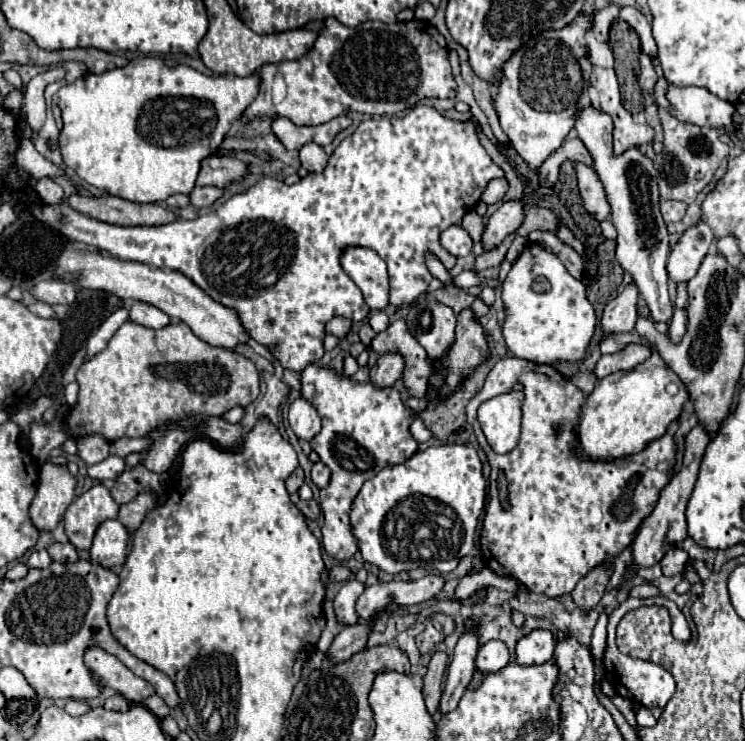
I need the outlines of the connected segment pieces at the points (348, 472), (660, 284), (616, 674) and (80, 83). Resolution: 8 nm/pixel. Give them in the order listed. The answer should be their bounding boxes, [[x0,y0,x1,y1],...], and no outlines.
[[301,364,417,562],[575,106,673,320],[605,596,691,708],[53,56,259,204]]

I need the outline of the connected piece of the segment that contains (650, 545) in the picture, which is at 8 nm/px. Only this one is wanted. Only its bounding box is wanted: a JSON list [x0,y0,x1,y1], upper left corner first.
[631,426,711,568]

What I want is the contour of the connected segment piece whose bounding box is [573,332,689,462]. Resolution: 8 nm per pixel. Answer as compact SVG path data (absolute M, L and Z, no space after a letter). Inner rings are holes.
M635 332L627 334L611 334L601 342L601 352L617 352L629 342L649 344L651 346L651 358L647 358L643 364L625 370L609 374L595 382L595 388L589 396L585 396L585 402L581 406L579 424L575 426L575 454L577 458L593 460L593 462L607 462L615 458L623 458L629 454L641 452L649 442L661 438L667 430L667 426L681 414L683 402L689 398L687 390L683 388L677 374L663 362L663 358L657 354L655 346L645 340L643 336ZM675 382L679 386L677 394L669 394L667 386Z

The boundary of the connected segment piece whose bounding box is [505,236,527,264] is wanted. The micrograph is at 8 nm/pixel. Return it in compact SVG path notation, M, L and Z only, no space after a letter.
M517 236L517 238L513 240L513 244L509 246L509 250L507 250L507 256L505 256L505 258L513 264L513 262L517 260L517 256L519 256L525 248L527 248L527 240L525 240L523 236Z

